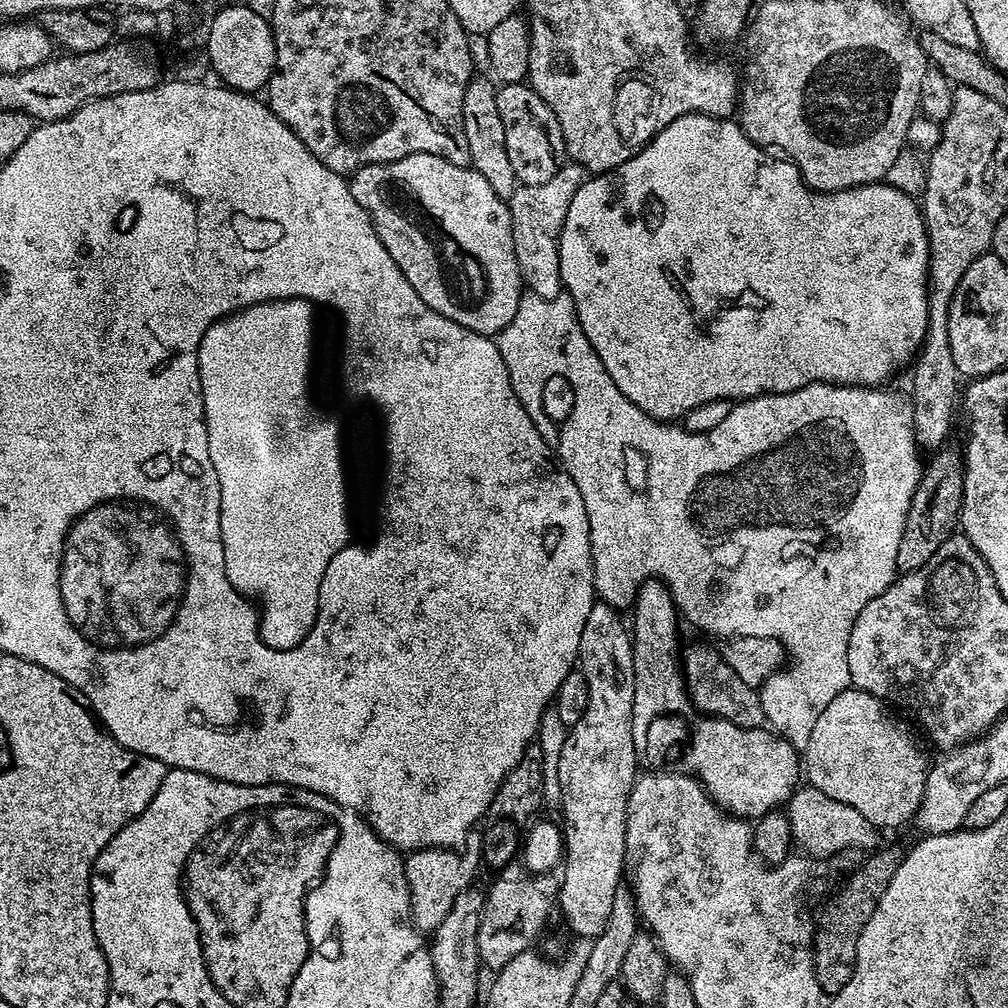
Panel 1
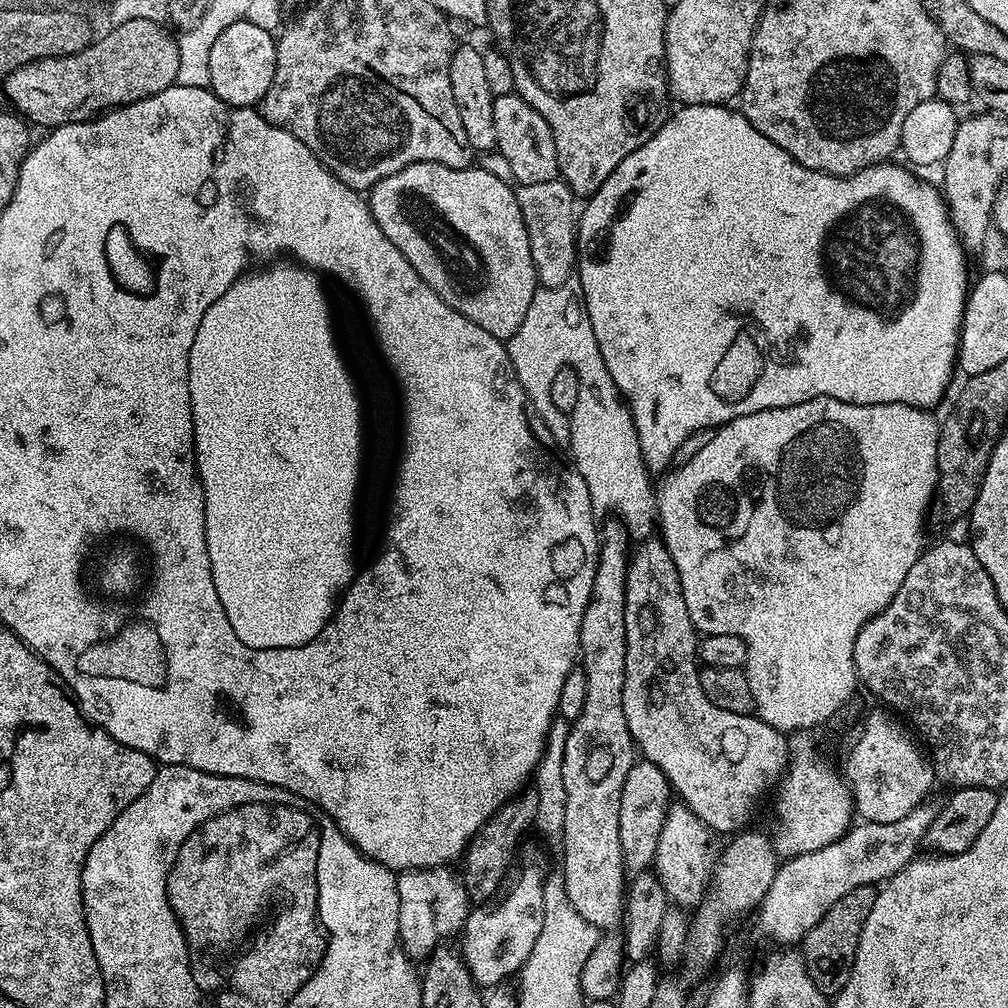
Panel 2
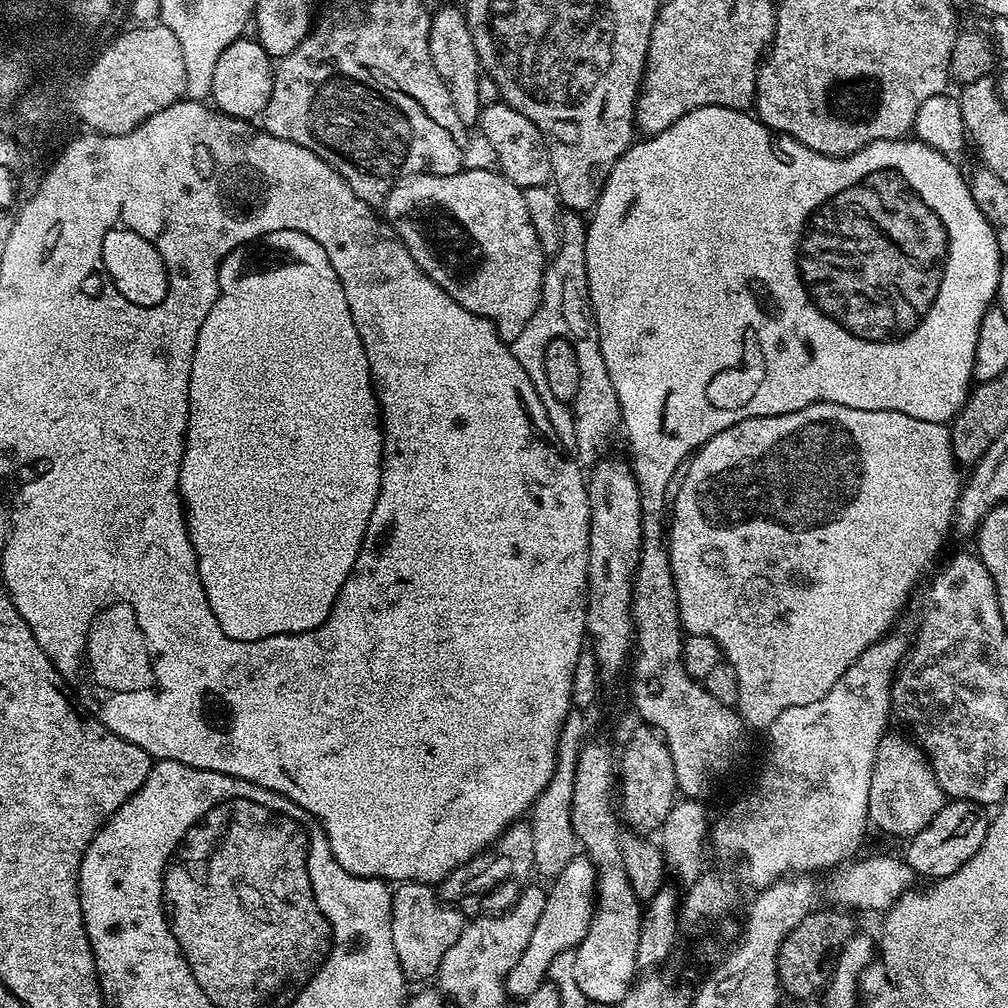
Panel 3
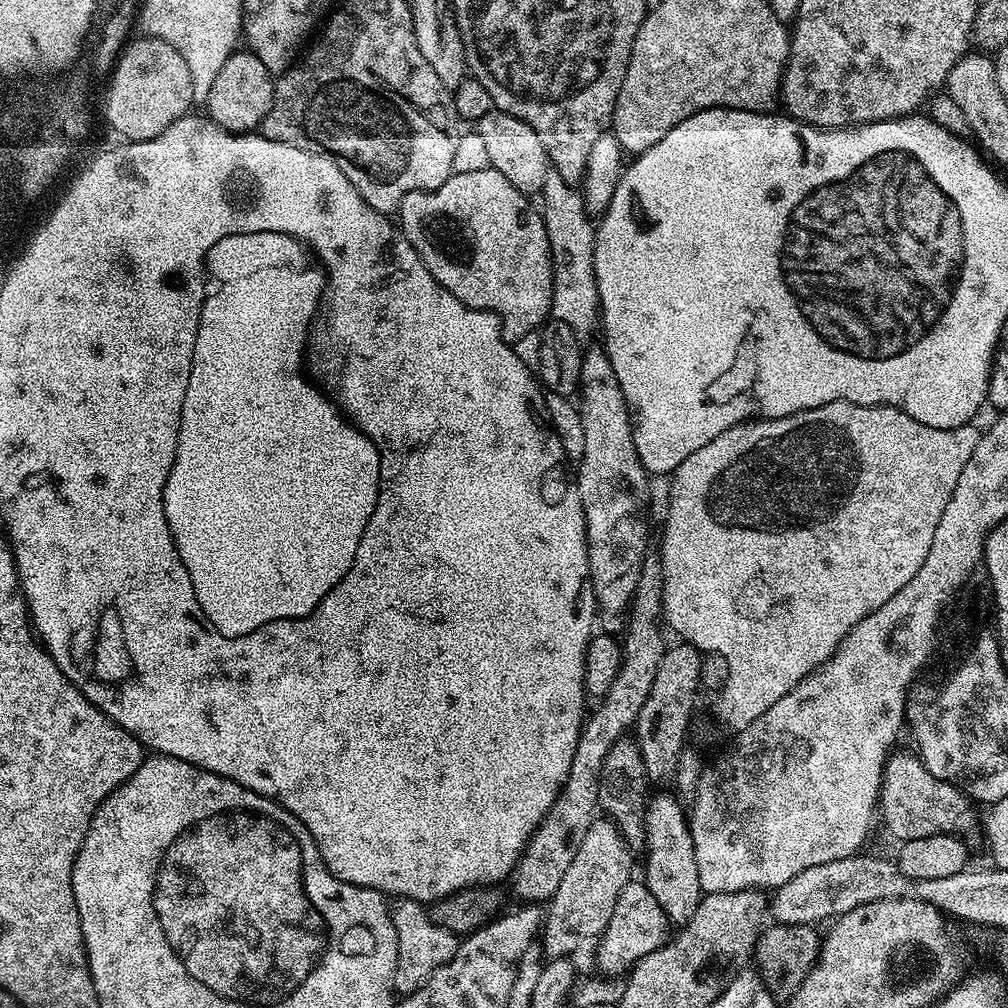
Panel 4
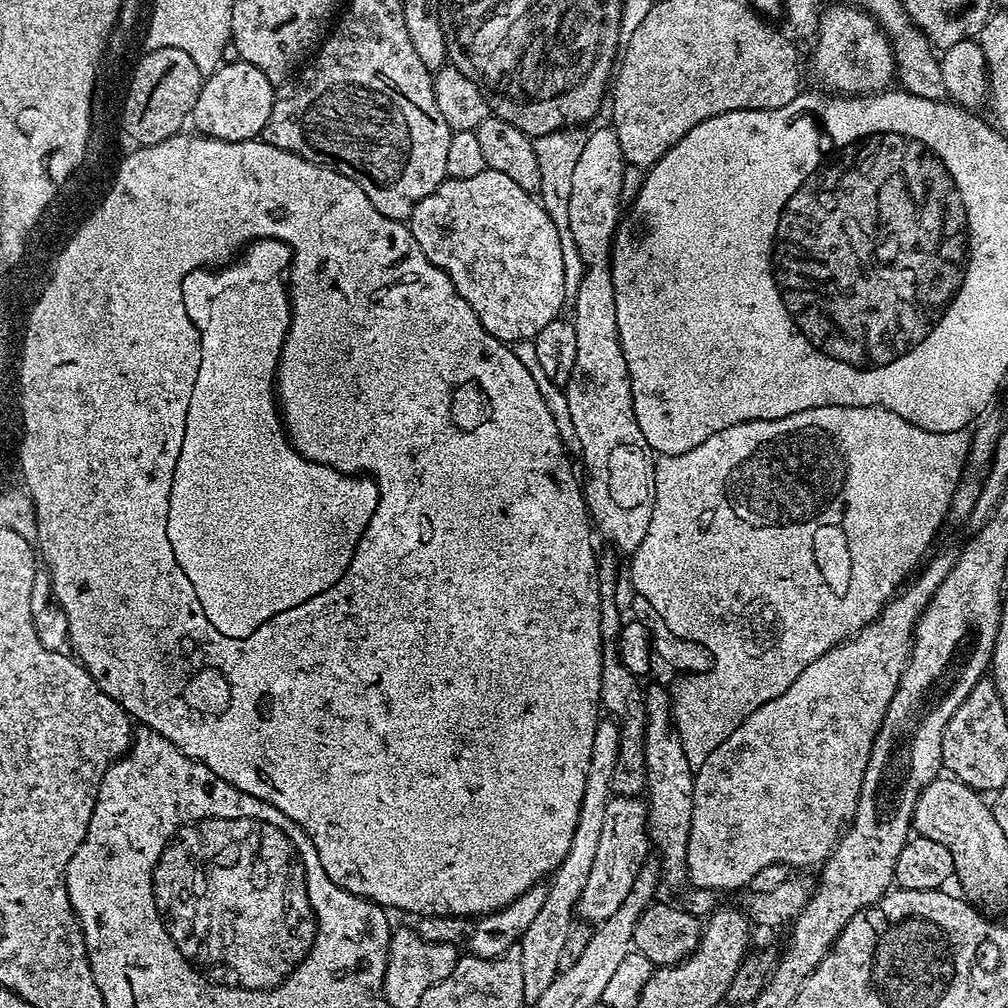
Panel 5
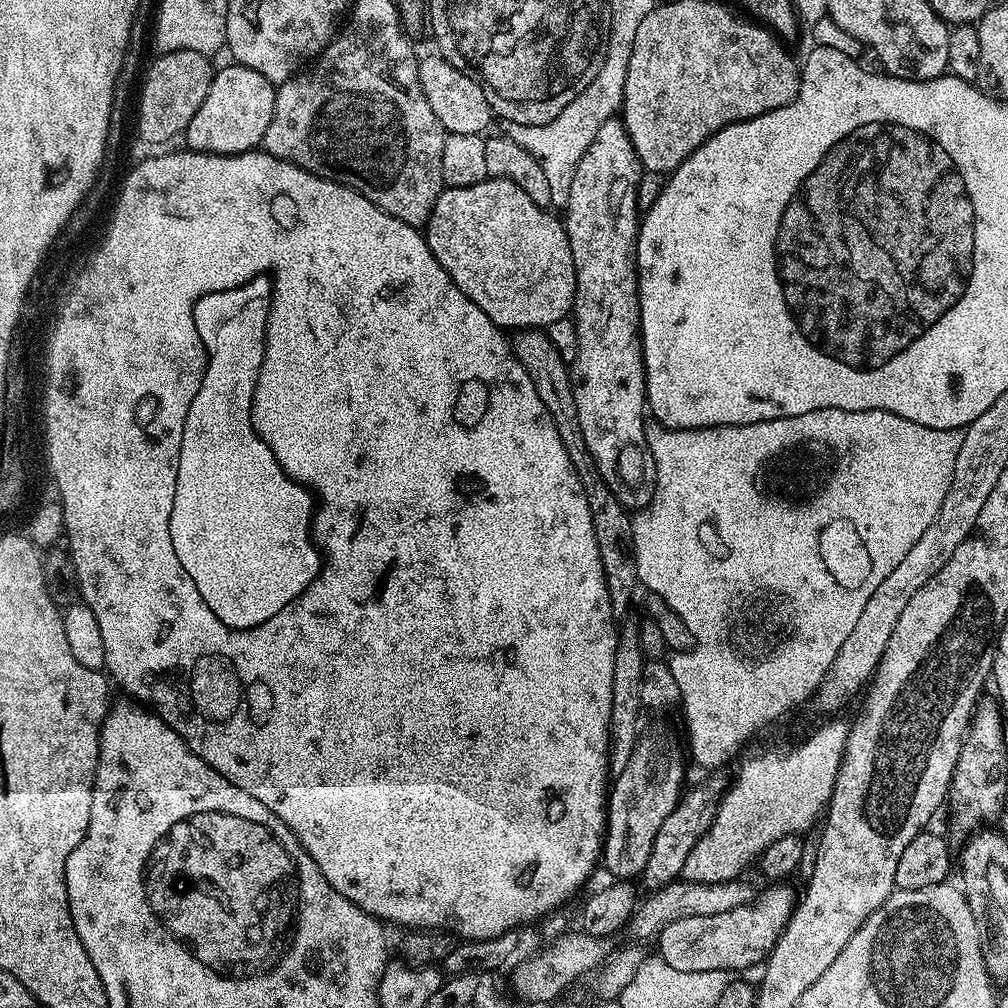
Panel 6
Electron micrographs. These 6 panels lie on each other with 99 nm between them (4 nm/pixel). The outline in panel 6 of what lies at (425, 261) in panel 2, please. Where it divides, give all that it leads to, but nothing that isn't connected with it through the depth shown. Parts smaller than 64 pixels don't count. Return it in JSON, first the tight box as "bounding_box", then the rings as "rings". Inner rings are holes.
{"bounding_box":[426,178,576,330],"rings":[[[486,178],[474,186],[462,186],[461,188],[445,187],[441,191],[440,197],[434,202],[432,213],[428,216],[426,231],[426,243],[431,256],[438,258],[438,262],[450,274],[453,282],[460,287],[462,294],[474,302],[474,306],[481,308],[487,316],[501,328],[501,330],[523,330],[526,328],[547,329],[550,322],[558,322],[565,319],[573,311],[576,303],[576,267],[574,258],[570,250],[568,232],[564,229],[561,217],[551,216],[548,208],[539,208],[534,202],[530,202],[530,197],[512,180],[497,180]]]}

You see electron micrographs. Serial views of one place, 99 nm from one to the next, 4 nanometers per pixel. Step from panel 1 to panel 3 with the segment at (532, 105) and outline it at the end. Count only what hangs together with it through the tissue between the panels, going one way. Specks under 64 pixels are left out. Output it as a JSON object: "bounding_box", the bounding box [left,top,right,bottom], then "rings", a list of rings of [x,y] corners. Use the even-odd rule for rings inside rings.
{"bounding_box":[478,103,552,190],"rings":[[[506,103],[481,108],[478,121],[479,135],[485,136],[494,145],[494,154],[500,175],[505,176],[521,190],[528,187],[542,187],[552,179],[548,148],[544,145],[542,134],[526,114],[518,114]]]}

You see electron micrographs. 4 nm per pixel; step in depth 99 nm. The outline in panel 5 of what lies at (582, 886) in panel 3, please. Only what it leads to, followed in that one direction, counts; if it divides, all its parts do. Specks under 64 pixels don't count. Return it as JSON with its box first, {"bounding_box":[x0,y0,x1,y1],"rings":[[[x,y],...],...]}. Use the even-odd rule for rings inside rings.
{"bounding_box":[578,795,650,922],"rings":[[[613,795],[608,801],[598,837],[598,848],[594,853],[589,877],[578,905],[581,921],[599,922],[610,918],[610,914],[614,914],[614,910],[618,910],[618,906],[626,902],[626,894],[630,894],[630,886],[634,886],[638,870],[650,856],[647,826],[648,806],[639,795]]]}

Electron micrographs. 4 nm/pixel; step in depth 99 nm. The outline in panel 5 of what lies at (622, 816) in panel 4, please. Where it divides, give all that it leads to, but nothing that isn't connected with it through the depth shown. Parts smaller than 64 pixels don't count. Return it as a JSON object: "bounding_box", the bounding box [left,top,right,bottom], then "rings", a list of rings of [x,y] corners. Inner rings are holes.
{"bounding_box":[600,666,647,796],"rings":[[[621,666],[621,668],[612,668],[612,670],[603,670],[602,675],[602,686],[600,687],[600,702],[601,707],[611,716],[617,719],[620,730],[619,730],[619,748],[618,748],[618,758],[616,760],[616,766],[614,766],[614,774],[611,780],[612,792],[615,795],[623,795],[623,796],[633,796],[639,795],[647,785],[646,783],[646,764],[645,764],[645,732],[646,732],[646,714],[645,714],[645,706],[644,706],[644,699],[642,695],[642,688],[641,685],[638,686],[637,682],[639,682],[631,672],[625,668],[625,666]]]}

